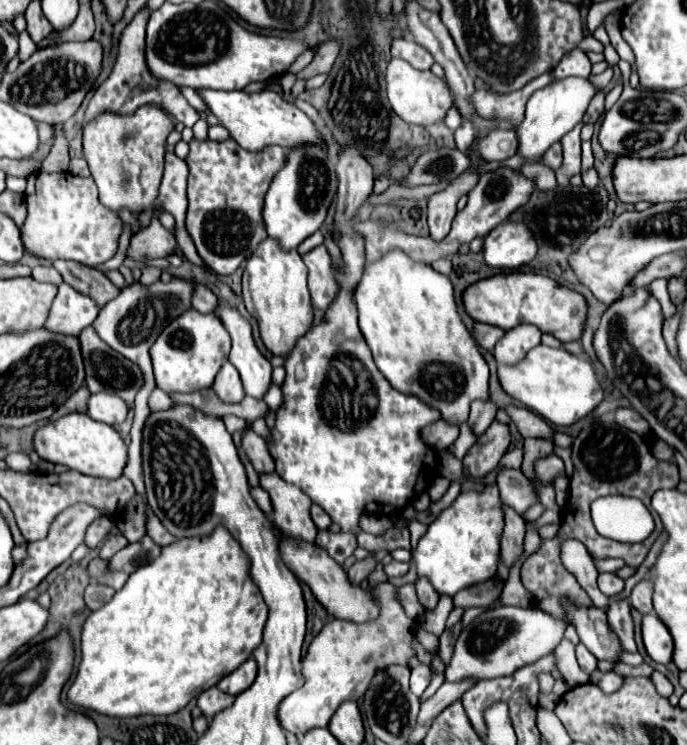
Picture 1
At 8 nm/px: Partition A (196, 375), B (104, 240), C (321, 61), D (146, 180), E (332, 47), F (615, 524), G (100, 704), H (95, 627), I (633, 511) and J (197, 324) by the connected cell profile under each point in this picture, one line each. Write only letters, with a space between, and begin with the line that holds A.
A J
B
C E
D
F I
G H

